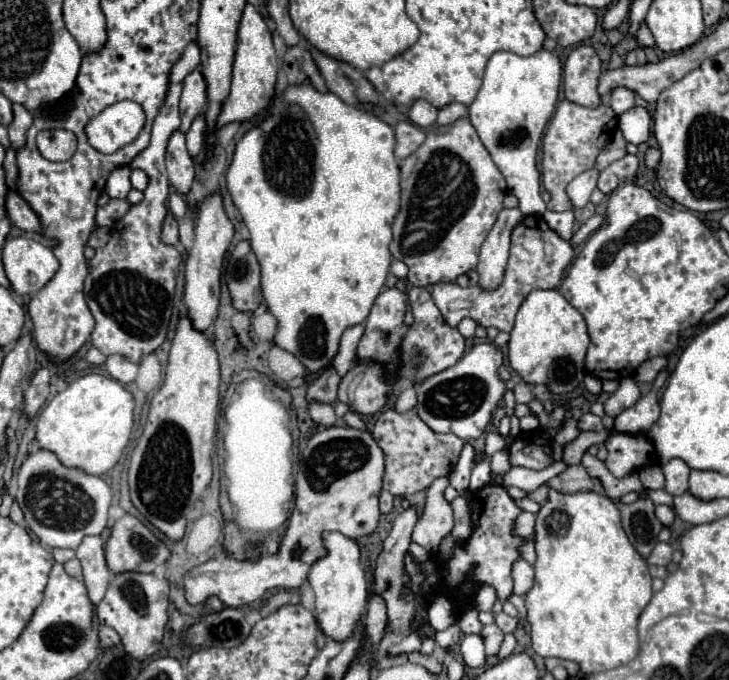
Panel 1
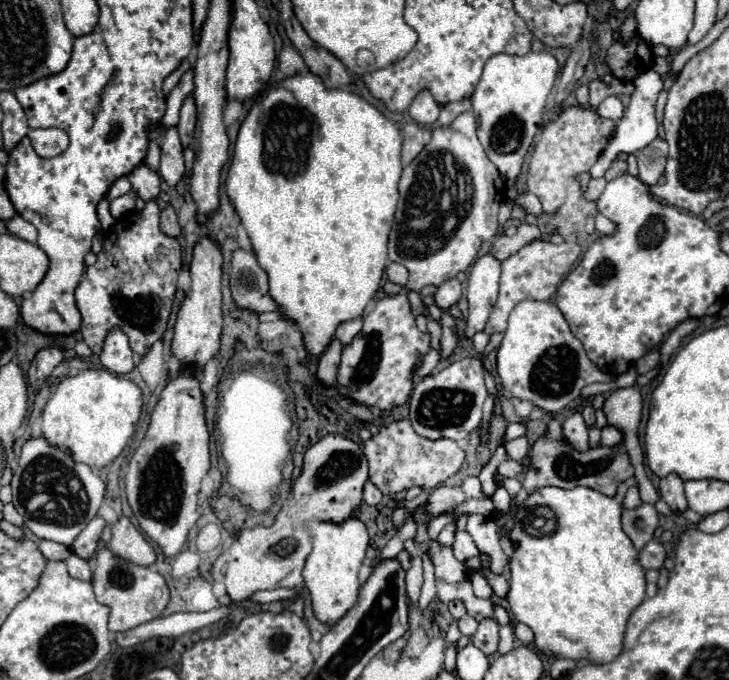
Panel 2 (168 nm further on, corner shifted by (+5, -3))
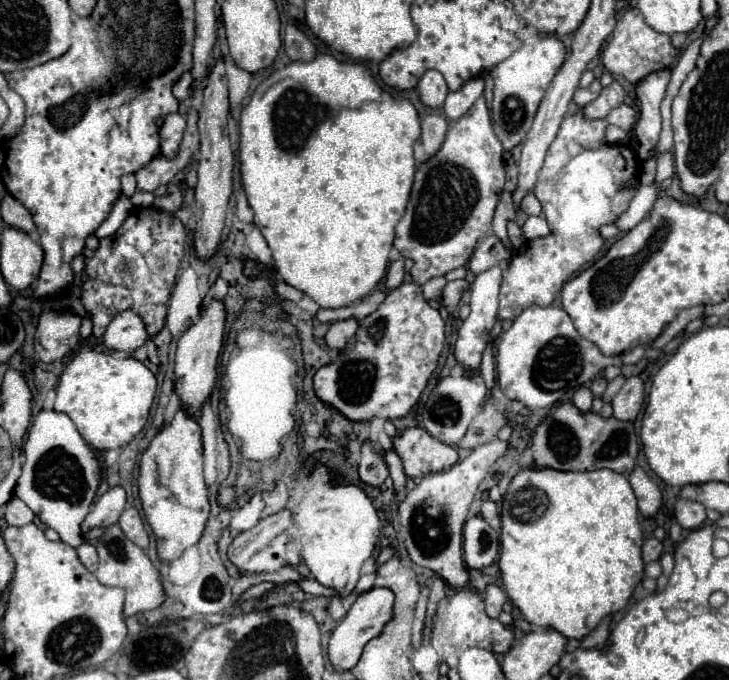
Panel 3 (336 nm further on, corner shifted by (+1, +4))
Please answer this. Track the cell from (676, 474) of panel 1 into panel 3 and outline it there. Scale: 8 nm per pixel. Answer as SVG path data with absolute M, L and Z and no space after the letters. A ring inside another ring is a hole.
M678 500L676 508L674 508L674 516L676 522L684 528L684 530L696 530L704 524L706 520L706 508L700 502L692 502L692 500Z

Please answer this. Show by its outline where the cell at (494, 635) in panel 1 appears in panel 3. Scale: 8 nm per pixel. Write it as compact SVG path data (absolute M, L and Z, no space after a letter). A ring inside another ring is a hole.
M488 584L484 590L484 596L486 596L486 614L492 618L498 618L498 614L502 612L502 606L506 602L504 590L496 584Z

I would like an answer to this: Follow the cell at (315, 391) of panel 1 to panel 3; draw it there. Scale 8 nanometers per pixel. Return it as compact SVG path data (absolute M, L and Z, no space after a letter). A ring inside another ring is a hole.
M356 318L334 322L330 326L330 330L326 332L326 344L334 350L340 350L356 334L356 330L358 330L358 320Z

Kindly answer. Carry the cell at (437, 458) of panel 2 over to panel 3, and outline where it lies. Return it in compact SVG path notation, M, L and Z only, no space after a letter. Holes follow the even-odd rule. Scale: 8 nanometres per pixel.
M418 426L406 428L400 436L396 436L394 448L404 462L406 476L410 478L422 478L458 462L458 452L454 446L436 440Z

